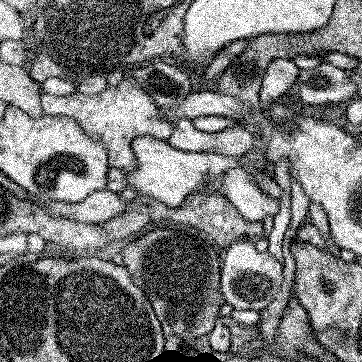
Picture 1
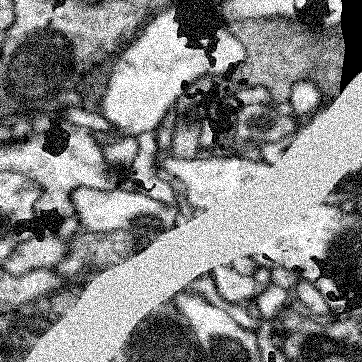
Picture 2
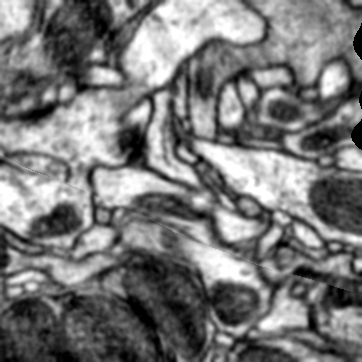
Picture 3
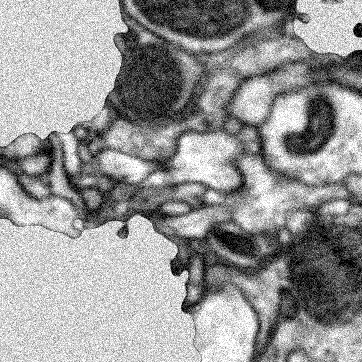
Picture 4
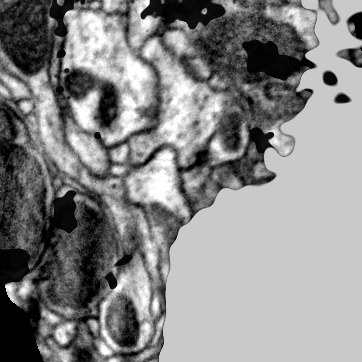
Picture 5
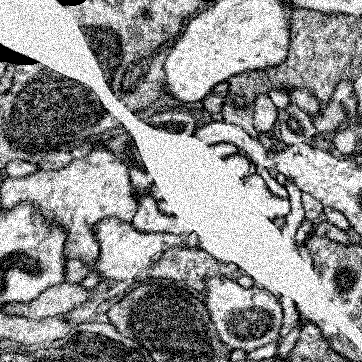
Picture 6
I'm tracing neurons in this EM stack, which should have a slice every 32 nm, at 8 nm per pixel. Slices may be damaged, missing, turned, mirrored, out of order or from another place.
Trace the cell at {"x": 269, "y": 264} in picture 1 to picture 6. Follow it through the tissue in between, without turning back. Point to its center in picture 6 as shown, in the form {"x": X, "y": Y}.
{"x": 249, "y": 316}

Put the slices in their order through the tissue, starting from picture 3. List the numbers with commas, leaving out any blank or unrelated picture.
3, 2, 5, 6, 1, 4

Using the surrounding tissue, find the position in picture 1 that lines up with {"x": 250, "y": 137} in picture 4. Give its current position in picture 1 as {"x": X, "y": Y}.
{"x": 113, "y": 182}

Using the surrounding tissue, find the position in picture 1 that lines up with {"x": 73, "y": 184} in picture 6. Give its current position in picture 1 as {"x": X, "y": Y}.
{"x": 105, "y": 108}

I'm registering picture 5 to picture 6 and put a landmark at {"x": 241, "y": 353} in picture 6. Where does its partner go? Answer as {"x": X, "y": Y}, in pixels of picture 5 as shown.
{"x": 95, "y": 326}

